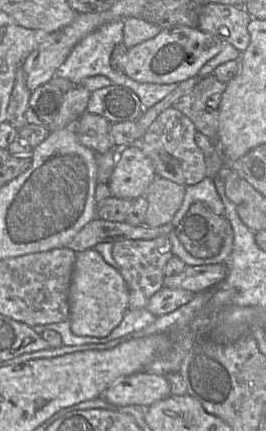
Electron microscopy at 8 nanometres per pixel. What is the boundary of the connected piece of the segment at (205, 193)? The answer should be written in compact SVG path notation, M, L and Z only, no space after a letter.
M205 176L199 183L186 186L182 205L172 218L171 224L176 227L191 204L197 201L203 202L215 214L224 215L224 206L216 191L214 181L212 178Z

